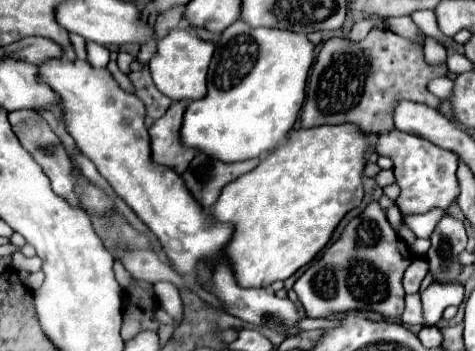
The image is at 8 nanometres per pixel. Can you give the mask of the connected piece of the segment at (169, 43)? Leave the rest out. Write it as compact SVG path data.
M184 27L172 29L164 39L158 41L158 51L148 63L154 85L160 89L160 93L168 95L174 101L204 99L204 95L206 95L206 73L208 73L208 65L210 65L212 55L214 55L214 43L194 37Z

